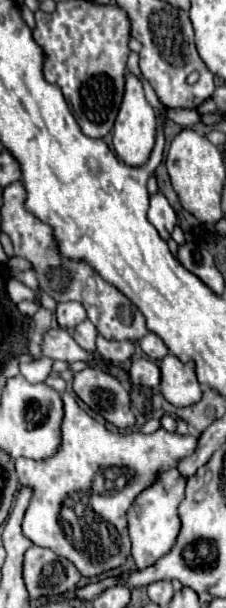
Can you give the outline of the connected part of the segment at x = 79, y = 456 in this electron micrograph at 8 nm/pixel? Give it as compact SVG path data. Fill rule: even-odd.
M62 394L62 402L64 418L60 426L58 452L44 462L36 462L30 458L16 460L20 484L34 488L34 496L26 510L22 530L36 546L50 548L58 556L74 562L82 576L98 576L106 570L122 566L130 554L126 514L134 504L134 498L138 498L142 490L150 488L162 472L176 468L182 458L188 458L196 450L196 436L180 436L176 432L166 432L164 428L152 434L112 434L100 422L90 418L70 394ZM70 492L90 494L88 504L94 510L100 534L104 530L104 536L96 538L96 544L92 544L94 548L90 552L76 548L74 540L66 536L60 524L60 508Z

